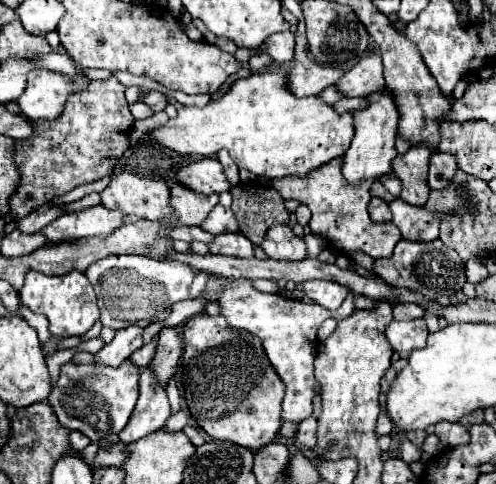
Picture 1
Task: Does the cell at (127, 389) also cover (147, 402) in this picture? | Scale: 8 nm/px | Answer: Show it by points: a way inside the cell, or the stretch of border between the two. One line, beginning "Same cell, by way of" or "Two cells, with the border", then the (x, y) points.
Two cells, with the border (119, 442), (118, 435), (122, 432), (122, 429), (128, 424), (128, 421), (130, 420), (132, 413), (134, 412), (139, 397), (139, 380), (141, 368)

